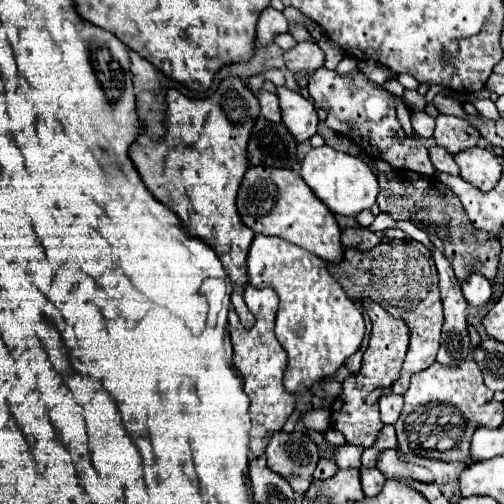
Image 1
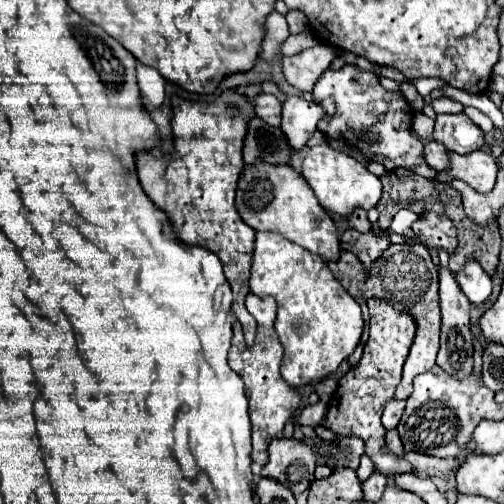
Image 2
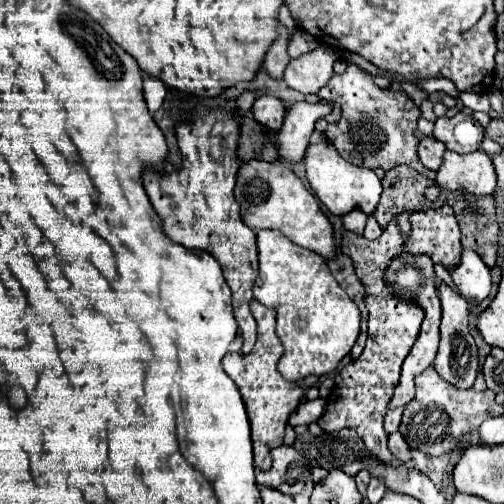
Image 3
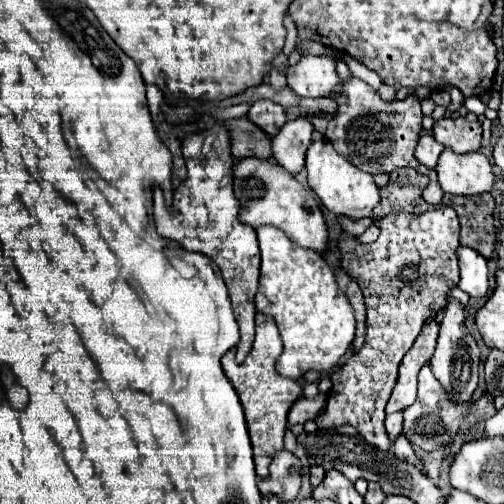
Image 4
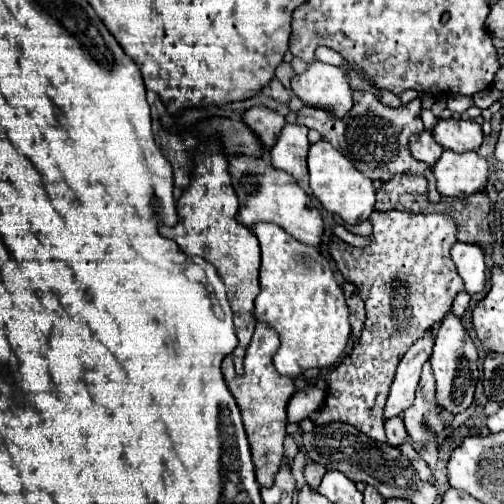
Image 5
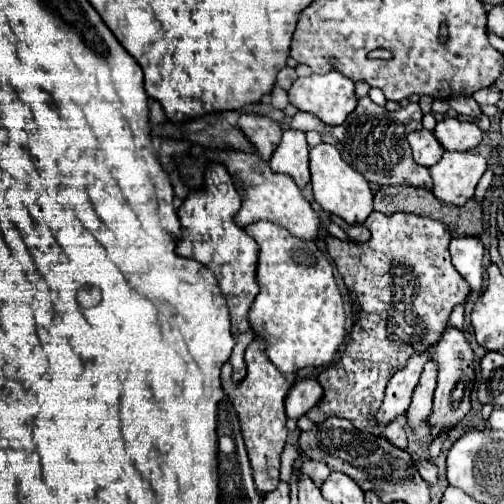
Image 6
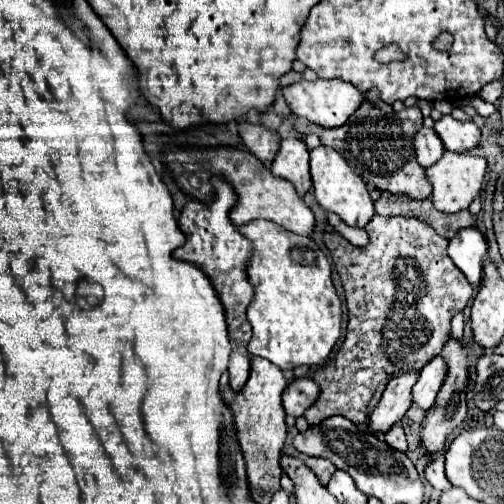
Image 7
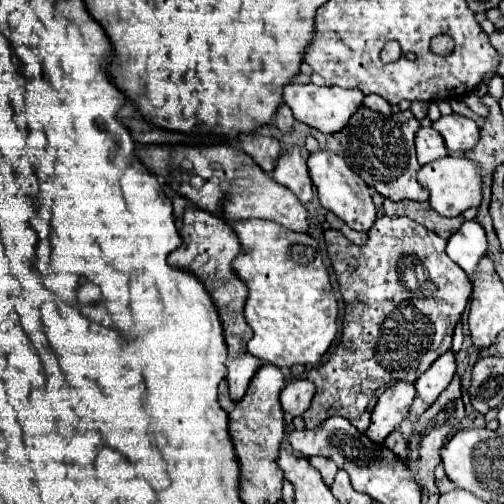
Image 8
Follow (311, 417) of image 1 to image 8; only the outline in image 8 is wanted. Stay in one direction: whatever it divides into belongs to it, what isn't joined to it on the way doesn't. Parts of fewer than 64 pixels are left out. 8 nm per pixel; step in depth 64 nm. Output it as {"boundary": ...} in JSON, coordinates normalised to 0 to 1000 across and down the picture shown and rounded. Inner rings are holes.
{"boundary":[[[579,754],[560,778],[556,778],[556,802],[563,817],[575,817],[579,825],[599,825],[599,817],[615,806],[619,786],[627,778],[627,766],[615,754]]]}

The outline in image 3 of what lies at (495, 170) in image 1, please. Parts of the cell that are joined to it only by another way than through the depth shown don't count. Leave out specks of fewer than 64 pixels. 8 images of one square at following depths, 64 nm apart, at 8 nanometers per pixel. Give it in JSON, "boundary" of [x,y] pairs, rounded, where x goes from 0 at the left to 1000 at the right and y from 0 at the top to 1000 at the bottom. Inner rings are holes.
{"boundary":[[[885,298],[881,321],[865,345],[869,369],[897,381],[925,377],[944,389],[964,389],[984,373],[984,341],[972,310],[960,298],[933,306],[905,306],[897,298]]]}

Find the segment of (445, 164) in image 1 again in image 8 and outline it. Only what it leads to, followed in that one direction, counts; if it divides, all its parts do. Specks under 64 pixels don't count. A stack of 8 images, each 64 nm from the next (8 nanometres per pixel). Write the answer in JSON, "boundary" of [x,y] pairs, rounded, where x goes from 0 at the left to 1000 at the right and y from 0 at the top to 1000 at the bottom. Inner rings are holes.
{"boundary":[[[833,254],[825,262],[825,302],[829,302],[829,321],[837,329],[889,306],[877,270],[861,254]]]}

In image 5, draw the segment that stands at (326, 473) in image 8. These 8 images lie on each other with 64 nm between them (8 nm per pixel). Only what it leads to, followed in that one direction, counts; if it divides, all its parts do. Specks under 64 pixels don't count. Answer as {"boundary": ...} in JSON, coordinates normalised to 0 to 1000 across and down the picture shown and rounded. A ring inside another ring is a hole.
{"boundary":[[[607,921],[603,925],[603,948],[607,948],[611,964],[623,972],[635,964],[643,940],[647,940],[647,929],[639,921]]]}

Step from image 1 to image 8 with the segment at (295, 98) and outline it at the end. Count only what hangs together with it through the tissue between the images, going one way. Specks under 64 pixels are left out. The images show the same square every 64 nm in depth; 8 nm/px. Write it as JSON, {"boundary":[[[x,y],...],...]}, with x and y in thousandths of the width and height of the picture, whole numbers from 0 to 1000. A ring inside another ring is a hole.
{"boundary":[[[579,294],[579,302],[560,306],[552,329],[536,345],[540,357],[552,365],[575,373],[599,405],[611,405],[619,397],[619,357],[611,349],[607,317],[595,306],[595,294]]]}

